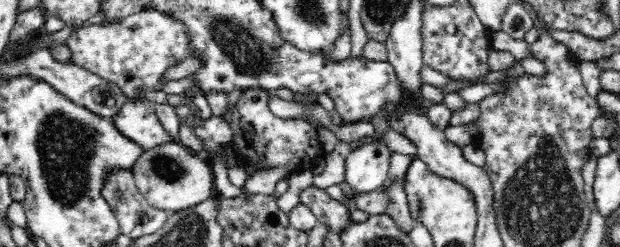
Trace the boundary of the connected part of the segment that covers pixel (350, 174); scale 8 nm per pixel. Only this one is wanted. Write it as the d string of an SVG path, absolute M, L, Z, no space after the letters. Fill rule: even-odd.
M362 141L361 146L349 152L344 165L344 176L346 184L355 192L356 195L364 192L372 192L376 188L386 185L390 164L390 148L382 141L375 142Z

